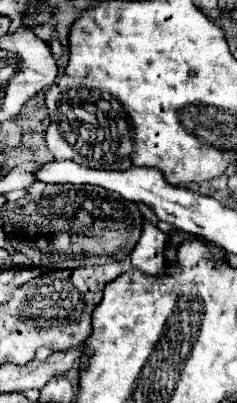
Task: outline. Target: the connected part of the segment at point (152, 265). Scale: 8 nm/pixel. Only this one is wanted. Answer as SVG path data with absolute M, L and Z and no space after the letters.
M144 222L144 236L140 236L140 244L136 244L136 248L130 254L132 268L150 276L164 274L168 268L164 258L166 244L168 234L158 230L152 222Z

